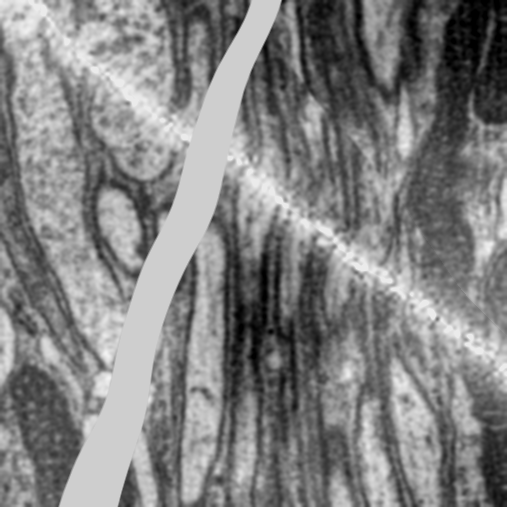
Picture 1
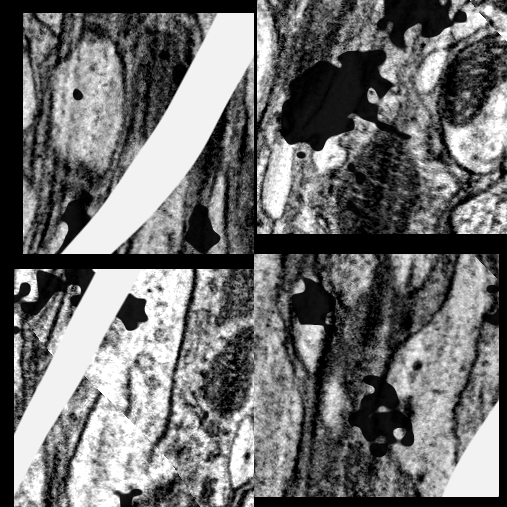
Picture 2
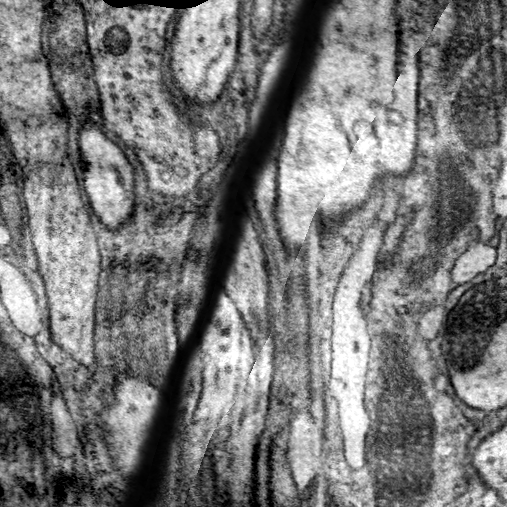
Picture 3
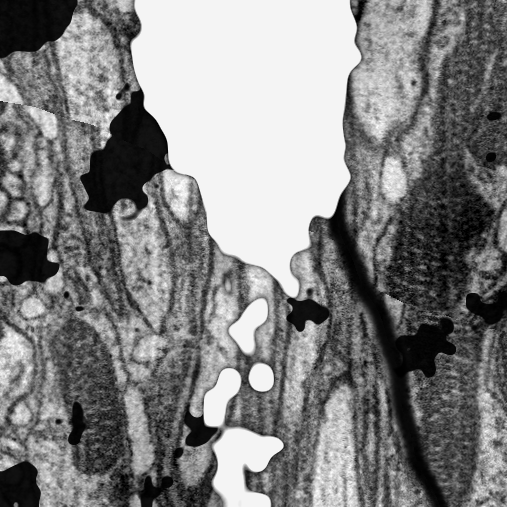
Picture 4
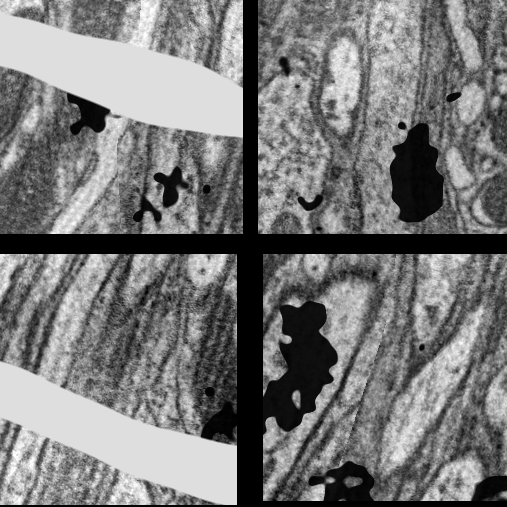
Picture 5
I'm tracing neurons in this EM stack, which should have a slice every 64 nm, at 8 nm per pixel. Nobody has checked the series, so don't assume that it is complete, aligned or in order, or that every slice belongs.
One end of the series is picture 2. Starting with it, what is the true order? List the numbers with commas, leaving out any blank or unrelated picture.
2, 3, 5, 4, 1

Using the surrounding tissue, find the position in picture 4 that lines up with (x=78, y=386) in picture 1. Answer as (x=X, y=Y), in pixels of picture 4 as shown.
(x=122, y=350)

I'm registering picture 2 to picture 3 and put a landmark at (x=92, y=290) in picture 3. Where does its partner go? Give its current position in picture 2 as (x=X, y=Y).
(x=295, y=451)

